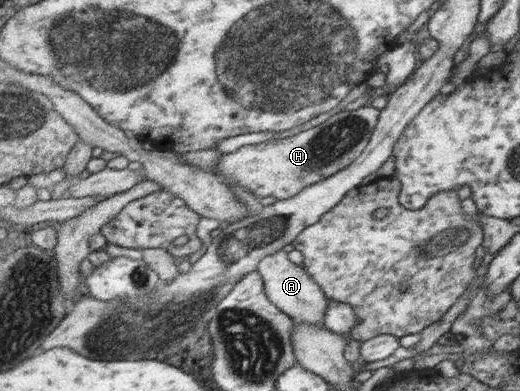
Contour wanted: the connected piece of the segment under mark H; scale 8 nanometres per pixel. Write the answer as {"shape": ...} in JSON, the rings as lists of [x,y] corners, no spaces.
{"shape":[[[380,108],[339,111],[321,125],[282,139],[247,145],[220,156],[216,174],[224,174],[230,184],[244,186],[262,200],[274,196],[278,200],[293,198],[304,188],[317,184],[351,165],[372,140],[380,121]]]}

